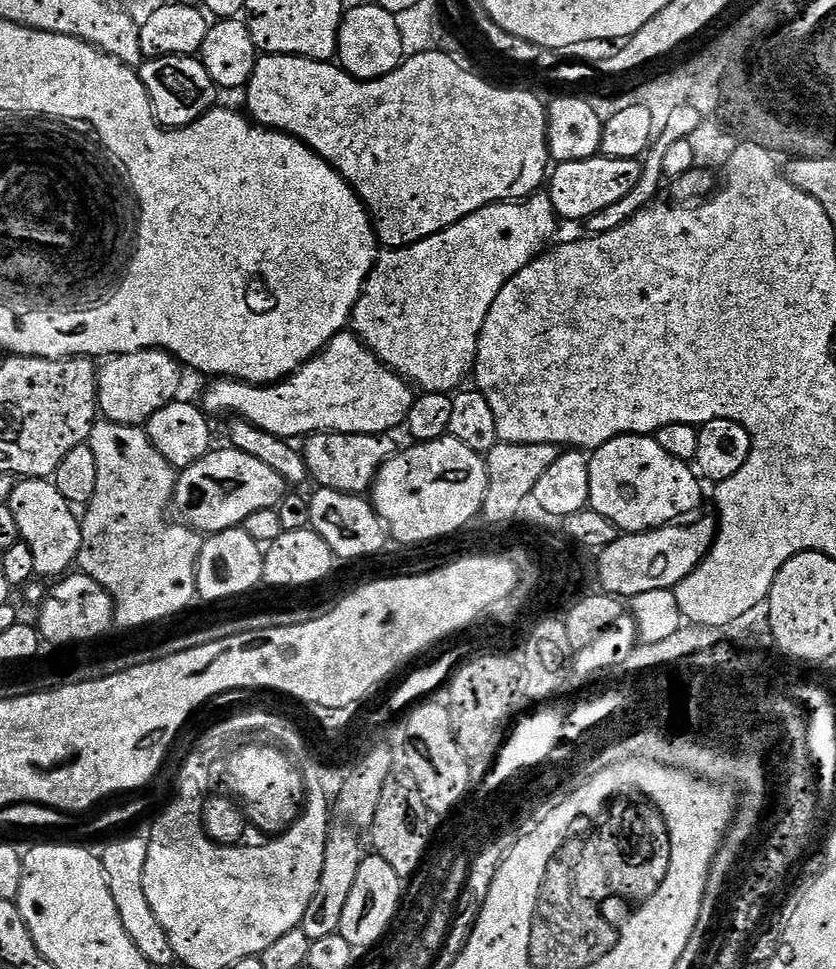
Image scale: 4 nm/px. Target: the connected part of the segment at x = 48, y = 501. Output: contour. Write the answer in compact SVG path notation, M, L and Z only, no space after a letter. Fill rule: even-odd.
M21 479L12 490L7 506L12 511L17 528L20 530L19 539L28 544L30 554L34 554L37 577L63 577L71 569L68 567L79 561L82 546L81 521L72 513L75 512L73 505L68 504L66 498L62 498L55 483L47 479Z

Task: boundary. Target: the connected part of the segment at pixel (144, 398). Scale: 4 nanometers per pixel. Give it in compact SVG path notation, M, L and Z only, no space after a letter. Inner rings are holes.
M163 349L111 357L103 364L97 375L97 405L109 423L139 427L181 395L183 365Z

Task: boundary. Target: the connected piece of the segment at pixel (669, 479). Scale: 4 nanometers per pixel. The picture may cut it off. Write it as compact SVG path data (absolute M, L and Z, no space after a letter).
M619 436L606 442L591 453L588 469L590 508L602 518L608 519L624 534L648 532L651 528L665 528L667 524L683 521L691 517L691 512L704 500L704 492L700 489L702 480L694 471L693 465L666 454L666 450L662 450L662 446L658 446L658 442L652 436Z

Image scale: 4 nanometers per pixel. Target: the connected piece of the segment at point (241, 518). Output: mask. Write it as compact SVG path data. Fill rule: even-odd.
M217 447L194 462L194 466L183 469L176 483L175 503L184 504L187 523L201 534L239 528L250 514L276 508L286 495L286 485L278 470L270 470L266 462L258 462L258 458L250 458L250 454L234 447L223 447Z

